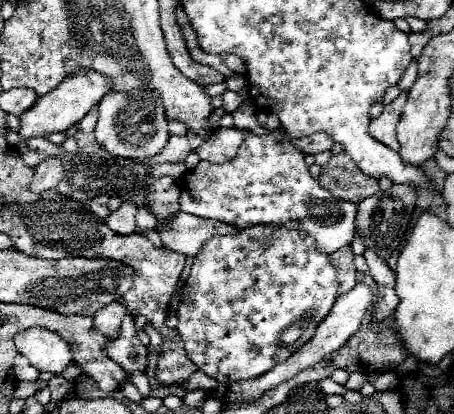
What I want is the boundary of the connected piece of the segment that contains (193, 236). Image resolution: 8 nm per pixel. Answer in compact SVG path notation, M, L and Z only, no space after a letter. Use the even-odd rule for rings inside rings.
M180 213L176 215L176 219L172 219L172 227L156 227L156 231L160 233L166 249L196 257L208 239L212 239L214 235L230 235L238 229L216 219L202 219Z

